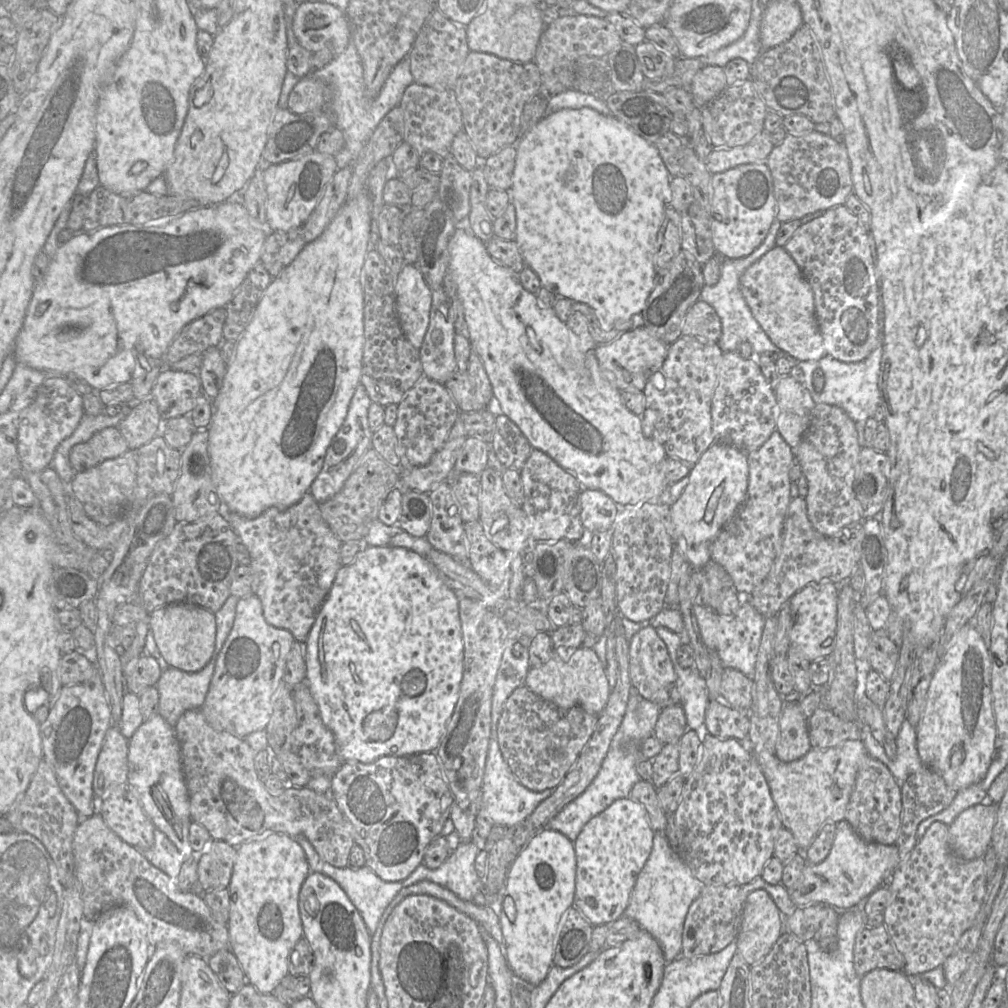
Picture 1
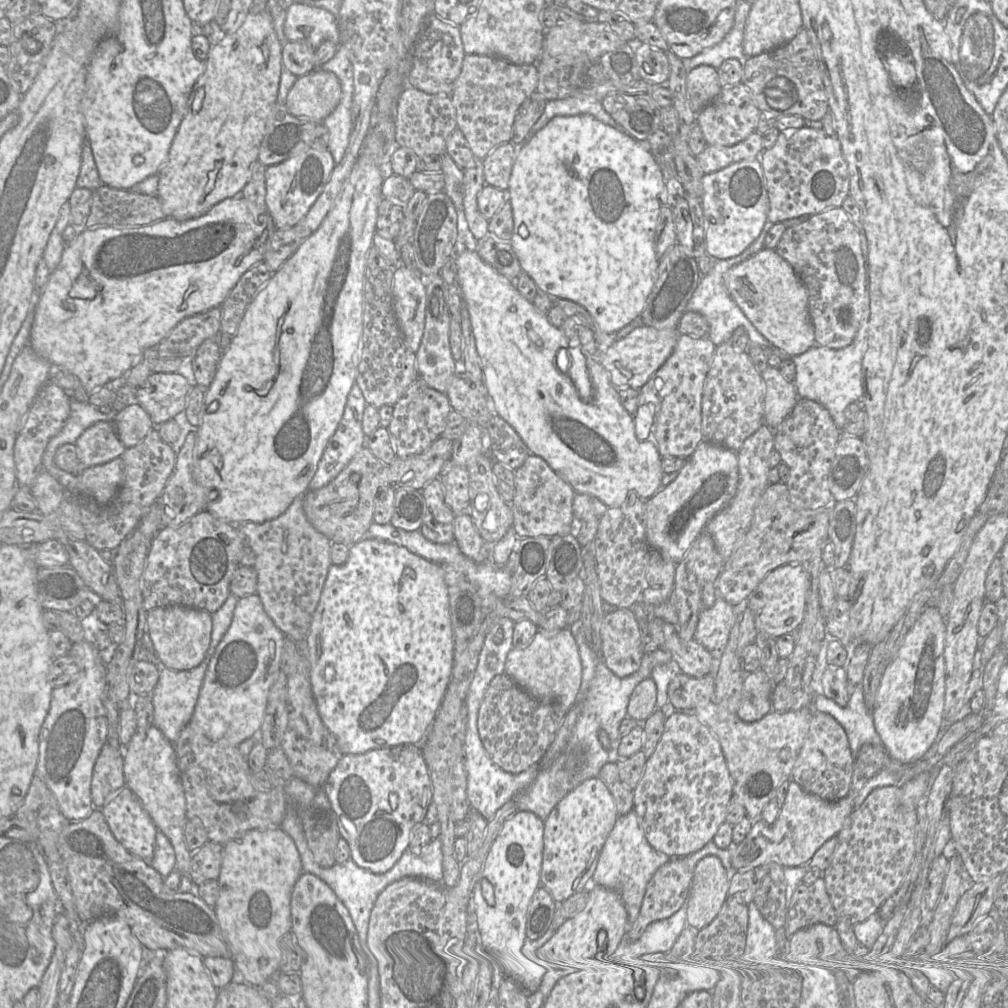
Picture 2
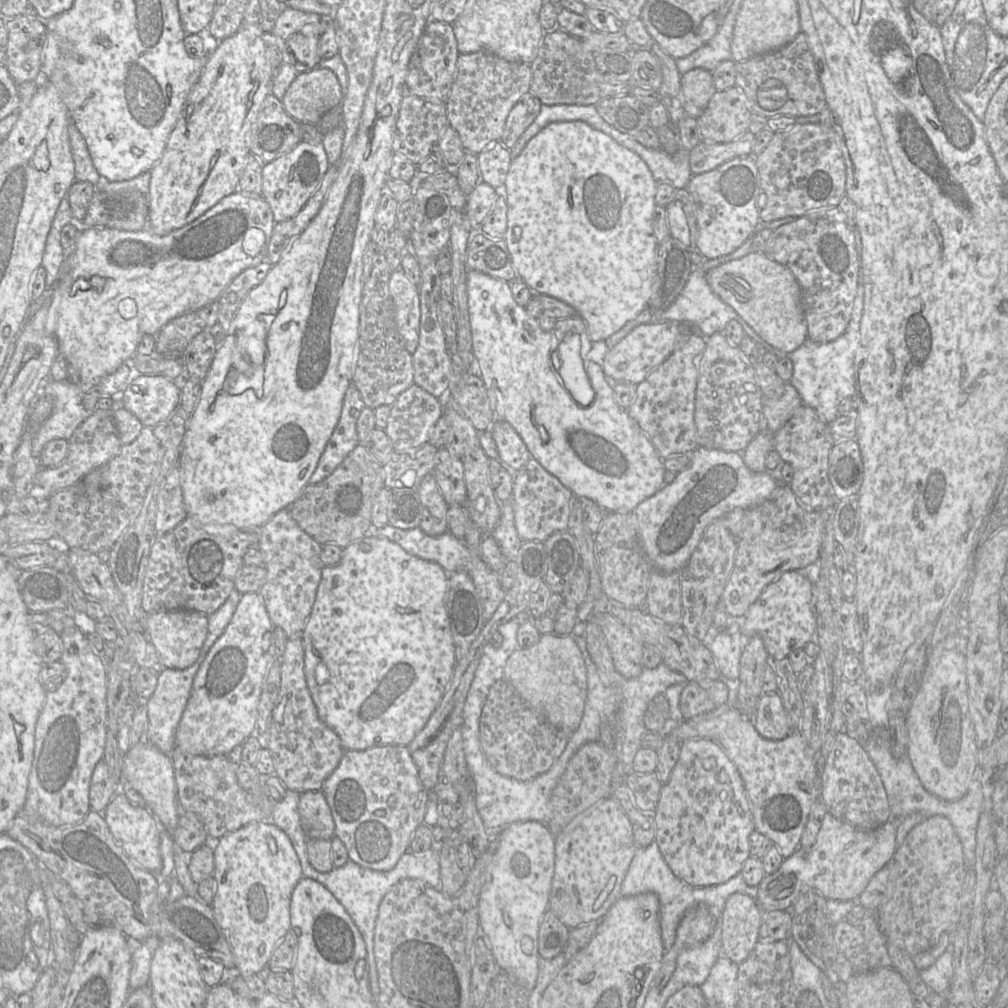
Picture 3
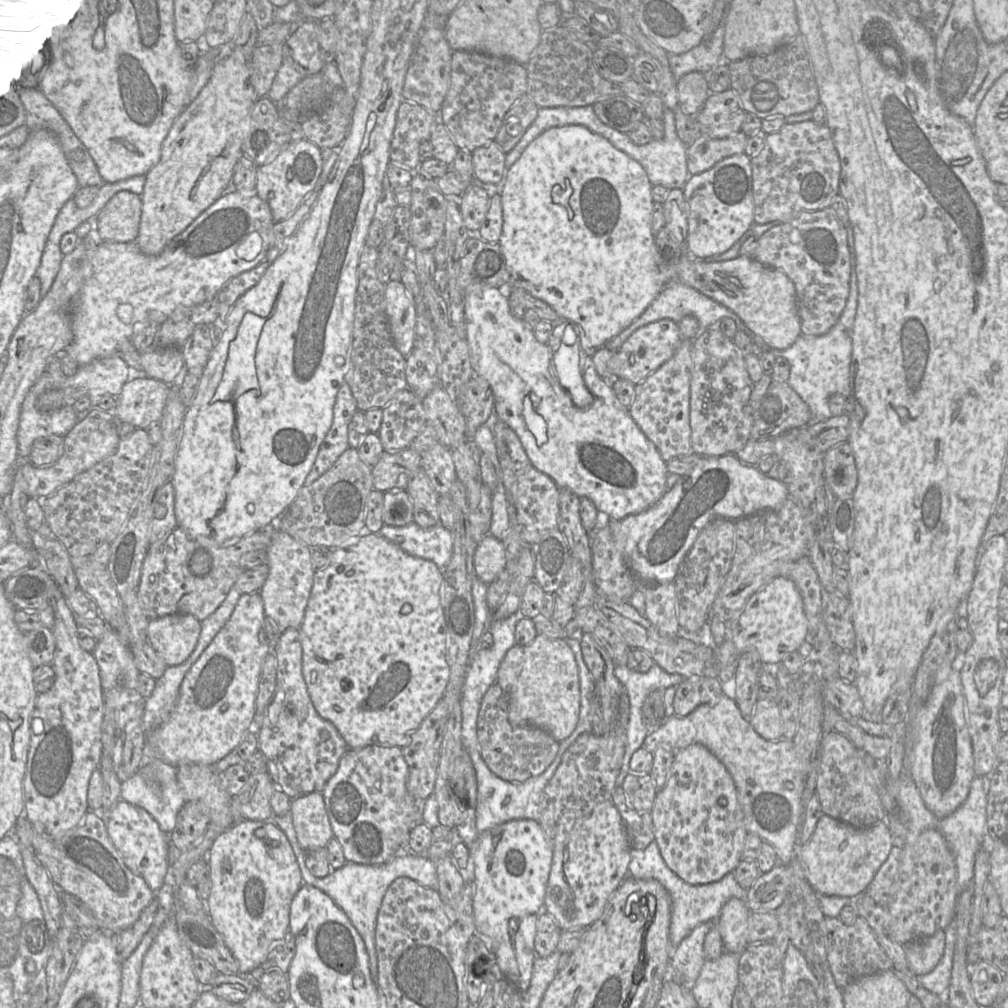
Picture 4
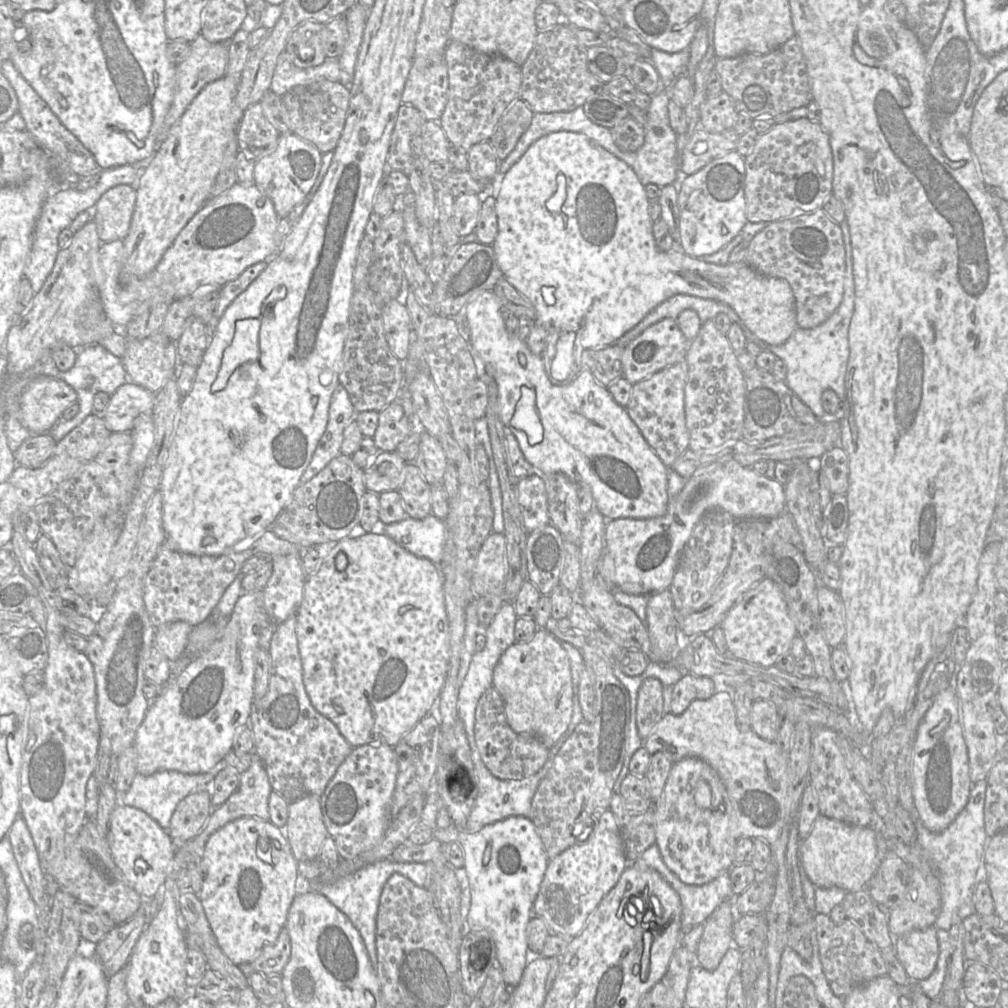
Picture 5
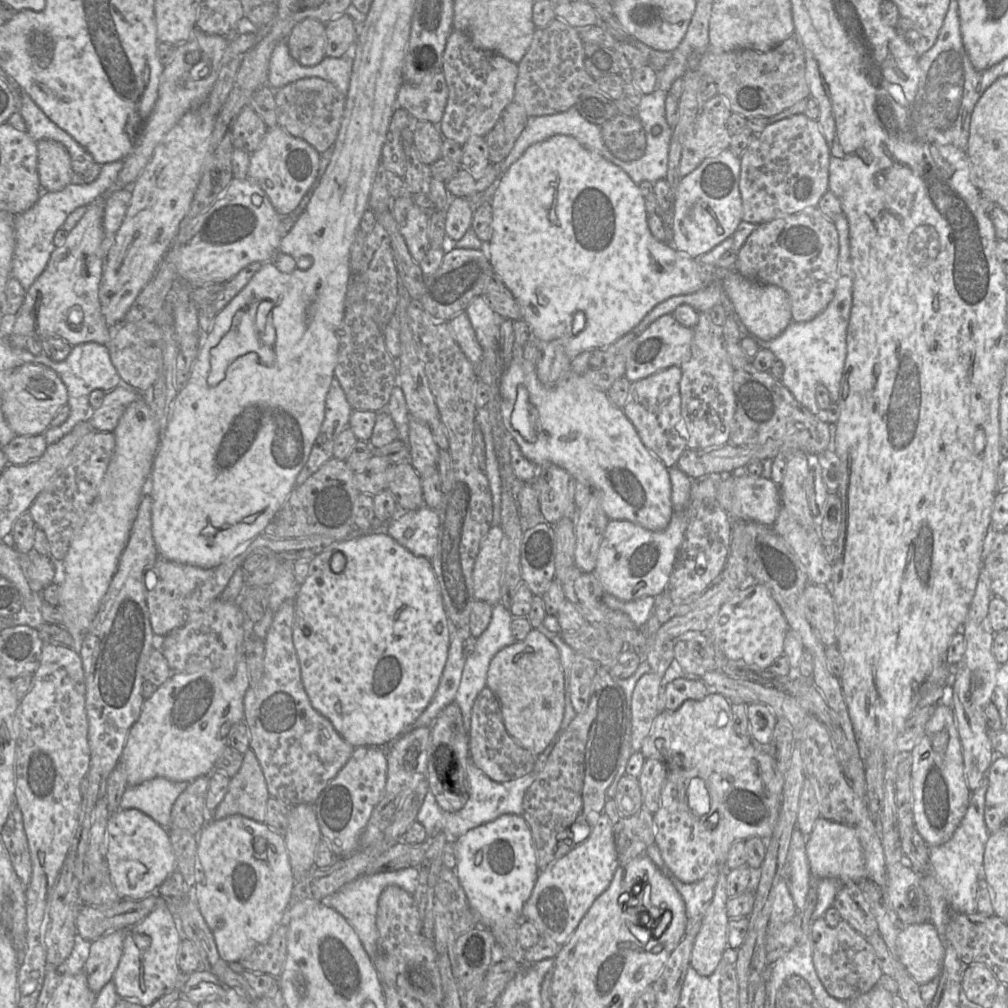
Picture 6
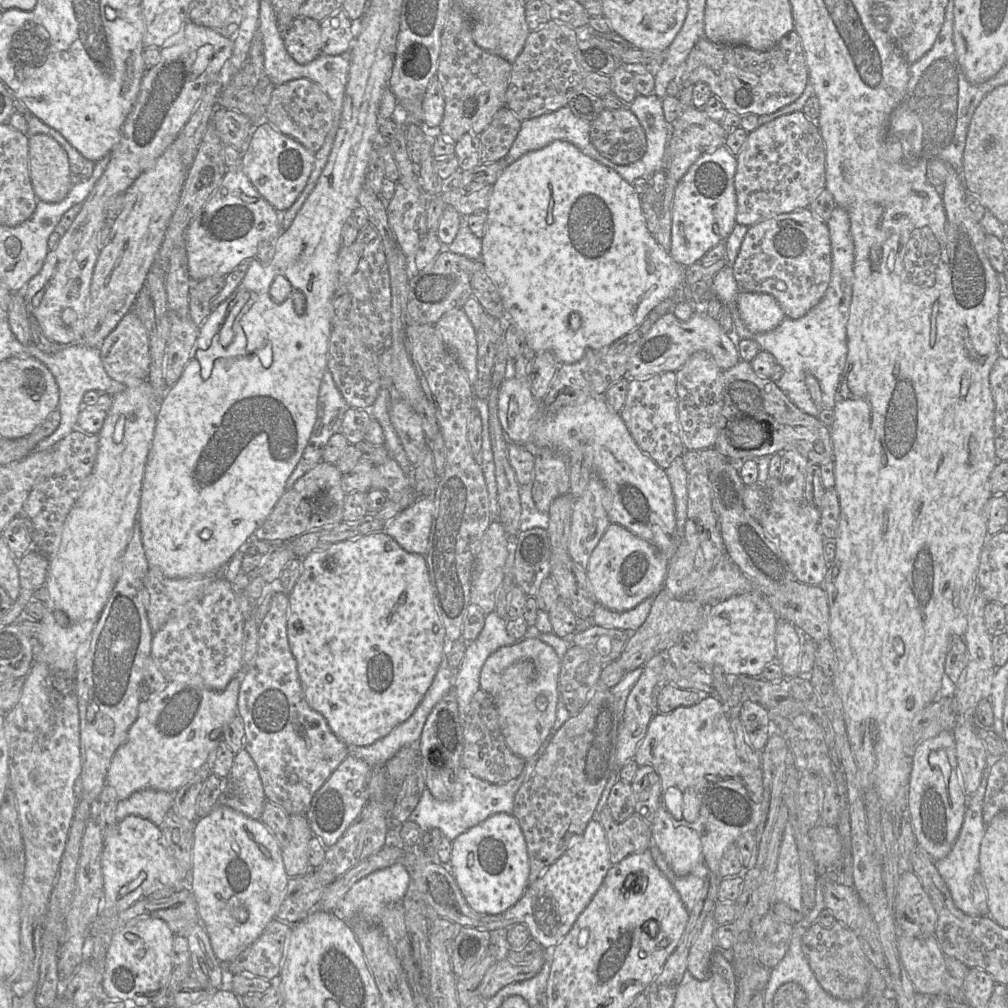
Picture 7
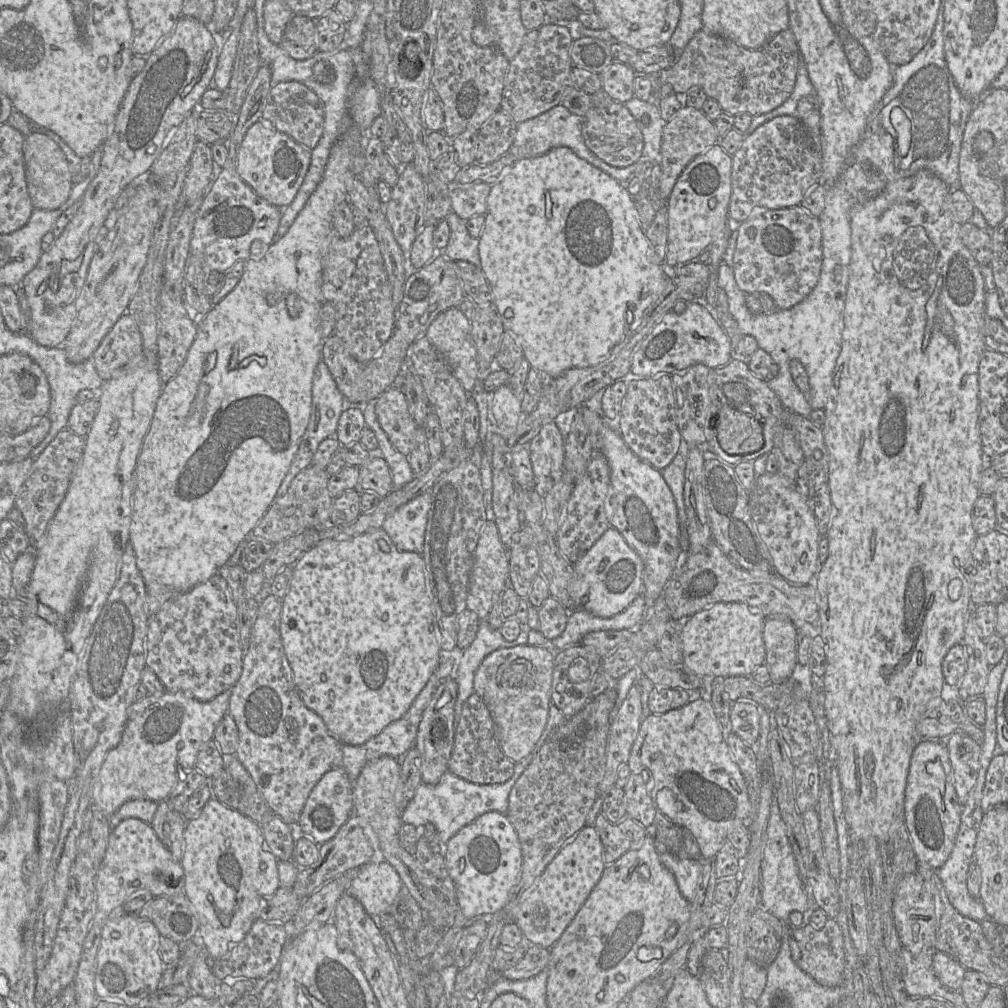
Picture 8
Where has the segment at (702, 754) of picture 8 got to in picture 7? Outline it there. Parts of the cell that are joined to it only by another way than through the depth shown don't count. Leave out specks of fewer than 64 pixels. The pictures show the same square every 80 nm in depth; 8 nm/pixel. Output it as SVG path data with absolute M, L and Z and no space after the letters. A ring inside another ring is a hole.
M709 695L707 698L697 702L691 706L679 706L669 713L656 713L651 719L647 733L644 739L640 742L636 754L633 758L640 766L652 766L661 778L662 789L675 787L682 797L680 804L683 806L683 820L687 825L700 834L702 843L702 862L708 870L717 876L717 885L719 887L723 878L719 875L719 864L725 849L735 843L735 841L744 833L755 832L761 820L762 798L763 798L763 774L761 767L754 768L744 762L738 755L734 734L730 726L730 718L728 716L728 708L716 696Z

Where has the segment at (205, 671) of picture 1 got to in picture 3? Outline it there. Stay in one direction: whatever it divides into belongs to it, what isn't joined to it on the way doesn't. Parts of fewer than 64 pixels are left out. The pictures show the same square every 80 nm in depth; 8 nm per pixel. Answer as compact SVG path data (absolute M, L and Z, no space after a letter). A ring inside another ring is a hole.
M199 655L198 659L185 669L164 668L158 674L154 693L145 701L149 722L149 742L167 755L170 755L175 748L175 733L187 705L194 676L205 658Z

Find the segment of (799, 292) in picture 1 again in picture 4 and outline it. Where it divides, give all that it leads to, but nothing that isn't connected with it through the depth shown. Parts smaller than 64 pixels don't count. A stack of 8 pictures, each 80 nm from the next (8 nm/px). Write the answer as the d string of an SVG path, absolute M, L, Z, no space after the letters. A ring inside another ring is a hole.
M684 254L676 266L676 281L693 287L736 313L767 345L784 350L802 334L796 288L781 270L765 266L752 256L706 262L690 260Z

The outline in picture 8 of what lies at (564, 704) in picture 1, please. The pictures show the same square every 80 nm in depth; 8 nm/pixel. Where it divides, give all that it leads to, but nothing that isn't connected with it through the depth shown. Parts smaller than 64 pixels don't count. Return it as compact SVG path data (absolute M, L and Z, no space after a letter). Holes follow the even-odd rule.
M528 644L497 649L487 655L474 675L474 691L487 705L503 753L517 763L540 739L551 704L554 655L547 649Z

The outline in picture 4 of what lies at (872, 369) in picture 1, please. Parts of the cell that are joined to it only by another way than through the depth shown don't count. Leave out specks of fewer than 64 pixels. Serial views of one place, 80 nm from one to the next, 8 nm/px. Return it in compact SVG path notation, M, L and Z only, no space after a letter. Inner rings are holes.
M847 225L847 243L850 253L851 275L850 291L846 305L837 323L823 335L803 335L781 353L771 350L776 357L784 357L790 364L790 376L787 383L809 406L813 421L825 421L832 417L828 399L832 394L851 396L851 356L853 348L853 328L858 307L858 281L856 274L856 253L852 226Z

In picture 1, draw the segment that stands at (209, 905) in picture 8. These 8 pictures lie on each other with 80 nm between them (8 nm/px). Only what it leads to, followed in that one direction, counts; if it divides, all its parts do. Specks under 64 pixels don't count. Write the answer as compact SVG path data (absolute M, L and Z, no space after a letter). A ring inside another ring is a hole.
M268 833L237 847L228 886L229 947L240 963L246 981L260 993L272 993L288 974L289 952L303 937L298 900L301 886L309 873L303 848L287 834Z

